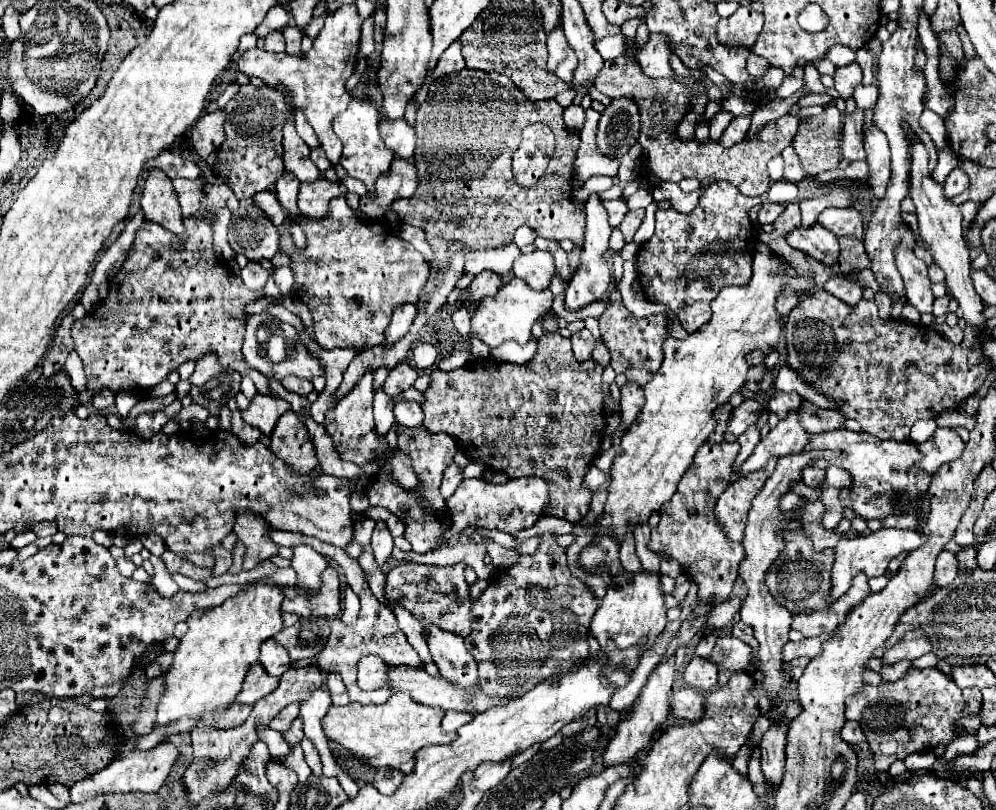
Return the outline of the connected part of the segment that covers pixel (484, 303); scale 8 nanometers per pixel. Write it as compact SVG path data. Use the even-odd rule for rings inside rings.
M511 278L507 284L501 286L501 290L495 296L487 296L479 300L479 306L471 314L471 330L469 330L469 340L471 336L477 336L483 344L489 348L501 346L505 340L515 340L519 344L527 344L531 336L531 326L533 322L543 316L545 310L549 310L553 304L553 294L551 290L535 292L531 290L523 280Z

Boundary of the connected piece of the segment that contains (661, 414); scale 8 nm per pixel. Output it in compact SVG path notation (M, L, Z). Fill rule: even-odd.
M759 244L753 254L753 276L747 286L725 286L719 290L717 298L711 302L713 316L707 324L703 324L697 332L689 334L683 340L665 338L663 342L663 364L659 372L653 376L651 382L643 386L645 390L645 404L639 412L639 418L629 428L629 432L623 436L617 458L613 462L611 470L611 486L609 486L609 498L603 510L601 524L603 528L611 528L617 536L613 536L619 544L625 536L627 524L645 522L653 510L659 510L667 498L671 498L677 490L679 478L687 472L687 468L693 462L693 456L697 448L709 438L709 434L717 426L717 418L713 418L715 410L729 402L731 394L741 392L747 382L747 370L751 368L747 356L755 350L763 352L763 358L769 356L777 348L781 330L783 330L783 316L777 312L775 302L783 294L785 288L791 288L799 298L815 288L815 272L811 270L807 276L795 274L789 276L783 260L777 256L777 252L769 244Z

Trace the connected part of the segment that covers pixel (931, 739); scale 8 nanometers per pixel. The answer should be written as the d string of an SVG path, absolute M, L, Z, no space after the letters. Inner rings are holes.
M911 668L897 682L881 682L879 686L863 686L863 690L847 698L845 720L857 720L869 740L875 756L875 770L887 772L895 760L905 760L911 752L931 750L939 742L949 744L955 734L953 726L965 708L979 708L979 696L965 698L953 678L937 668Z

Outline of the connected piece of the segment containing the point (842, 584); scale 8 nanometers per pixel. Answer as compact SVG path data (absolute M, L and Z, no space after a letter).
M881 528L869 536L859 536L859 538L843 538L837 546L837 558L833 564L833 588L829 592L831 600L837 600L841 594L845 594L849 590L851 580L863 572L869 578L871 576L881 576L887 572L887 566L891 562L891 558L895 558L901 552L911 552L915 548L919 548L923 542L927 542L927 536L921 534L919 530L901 530L901 528Z

